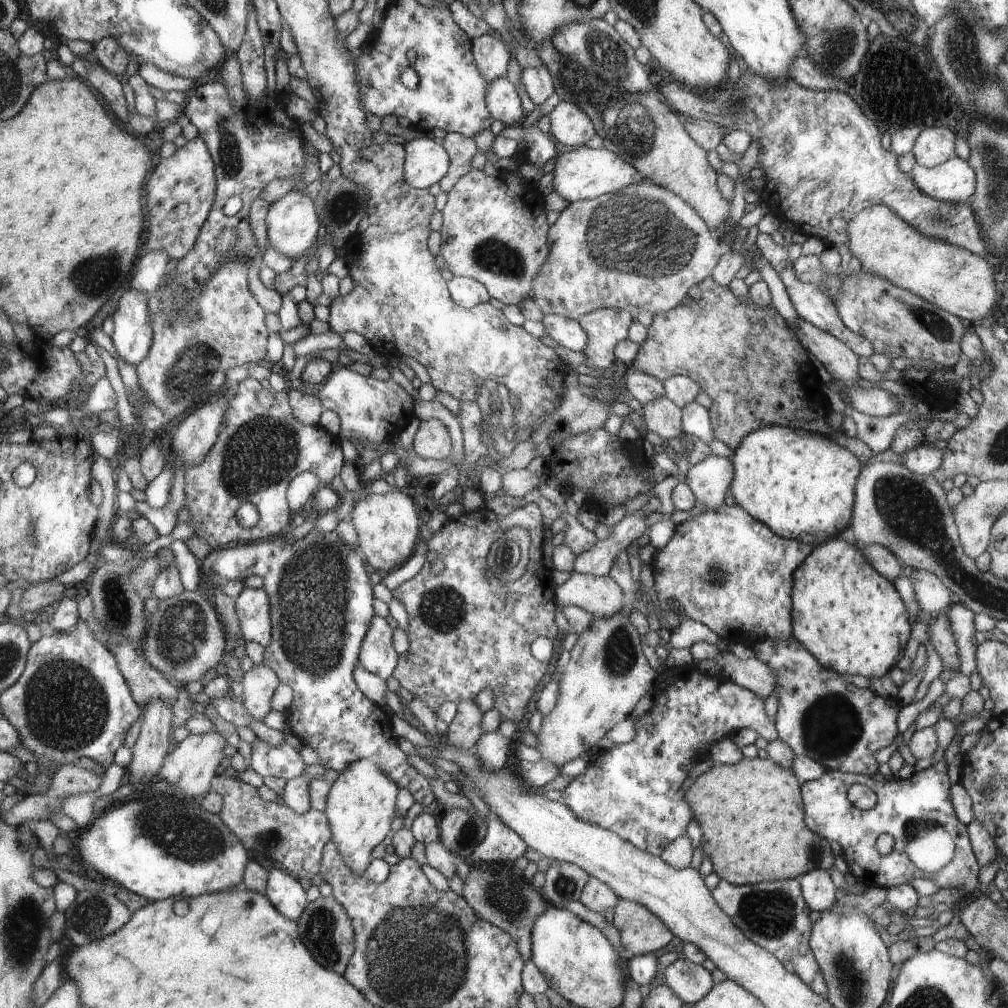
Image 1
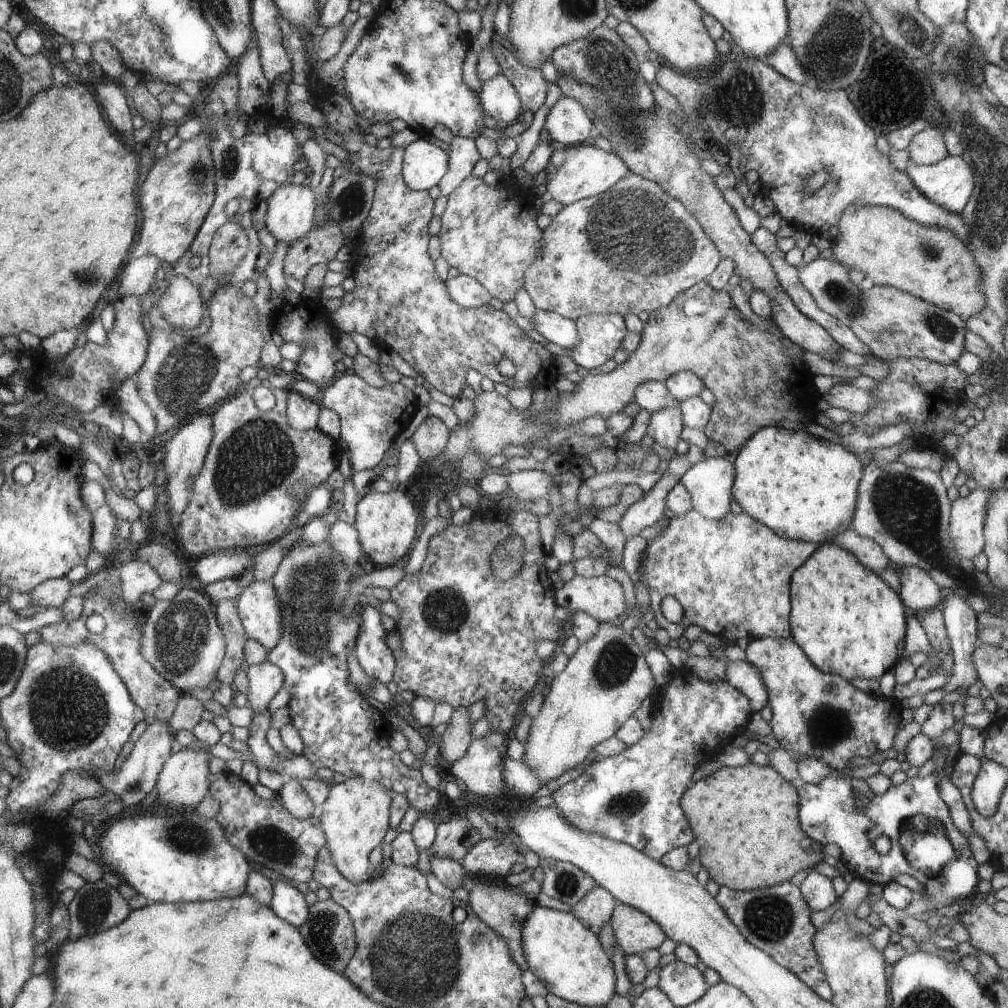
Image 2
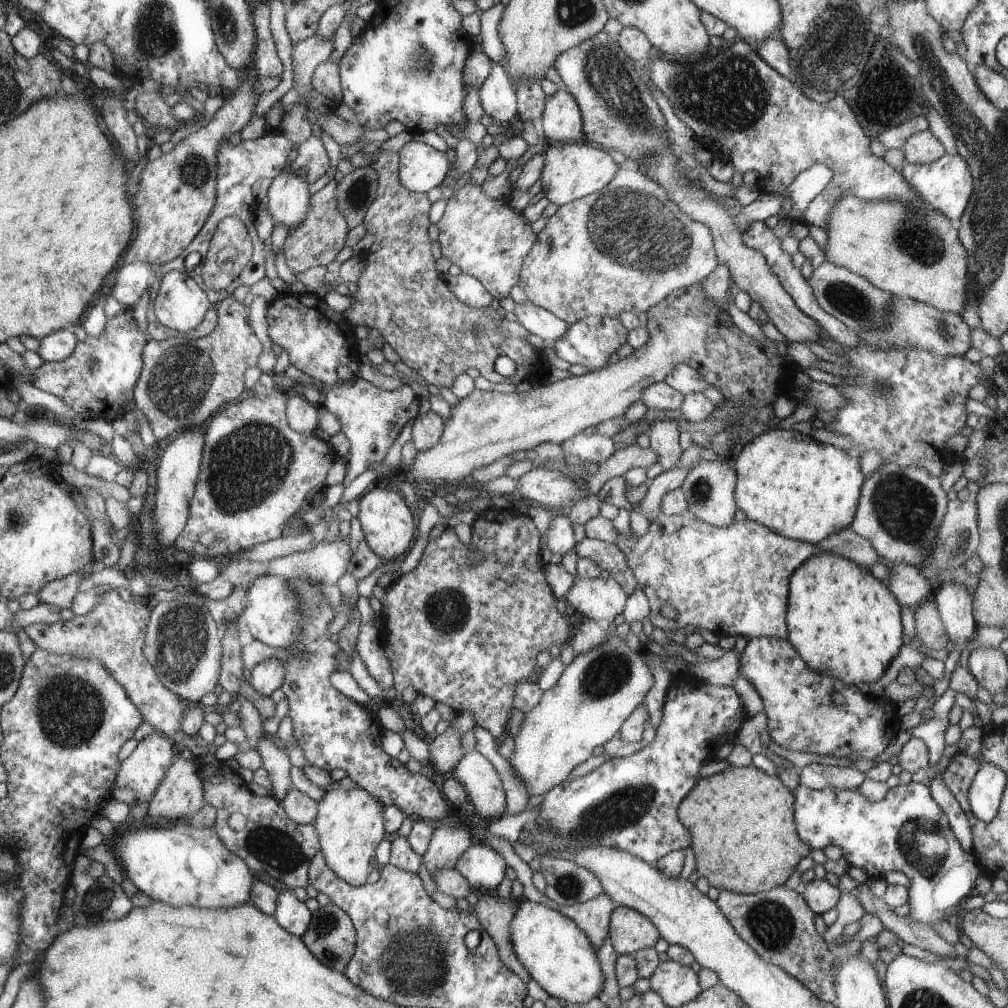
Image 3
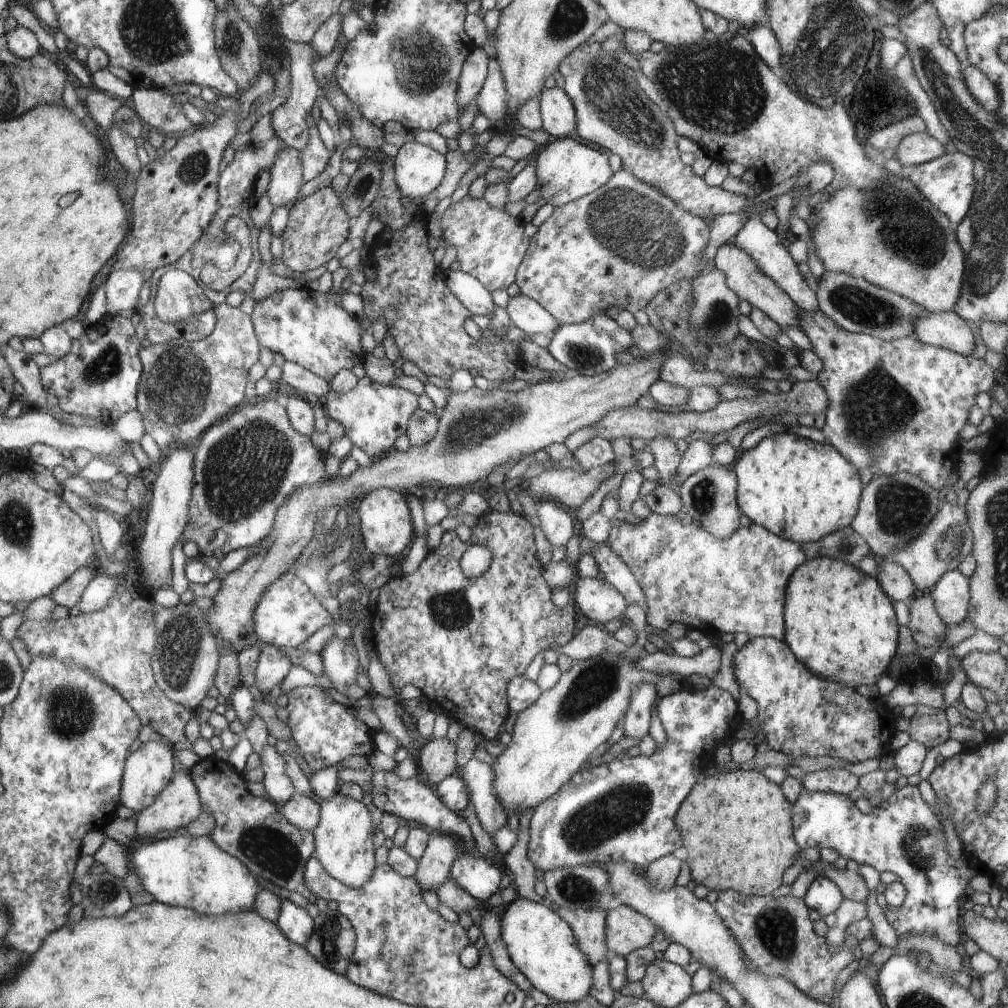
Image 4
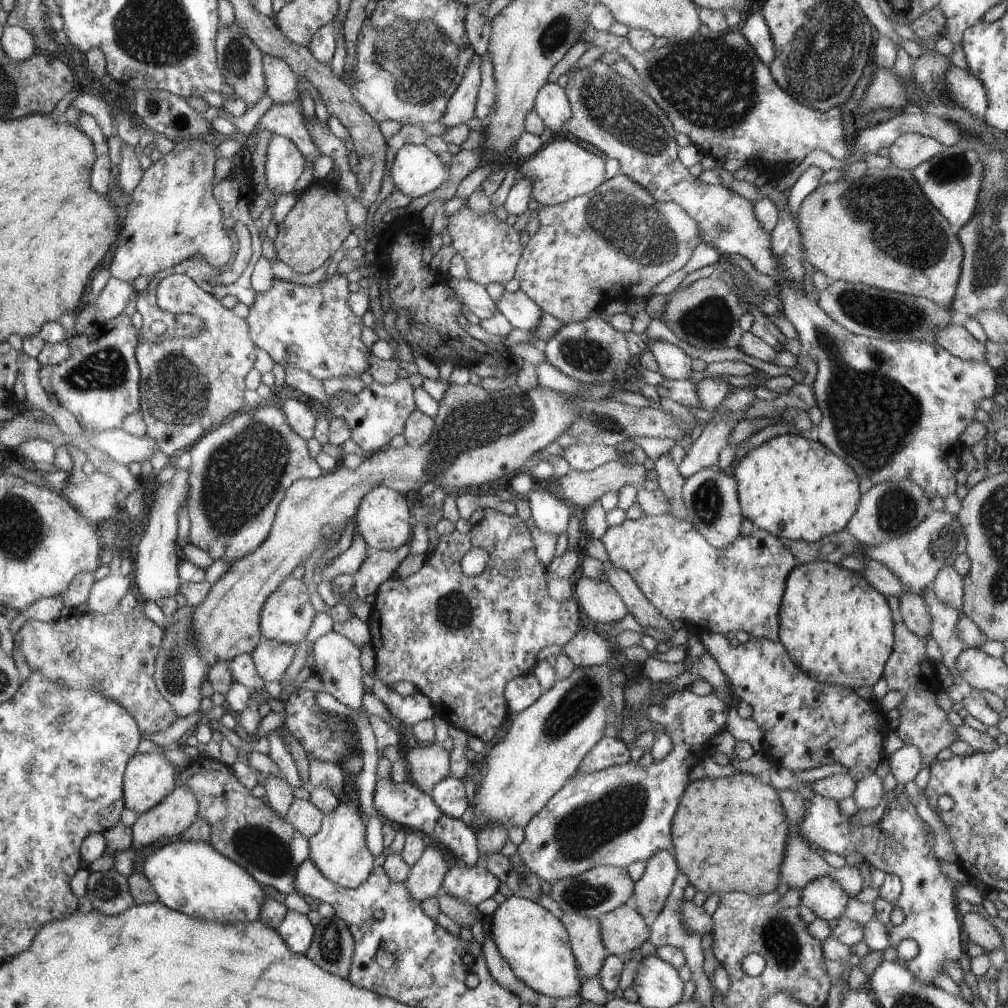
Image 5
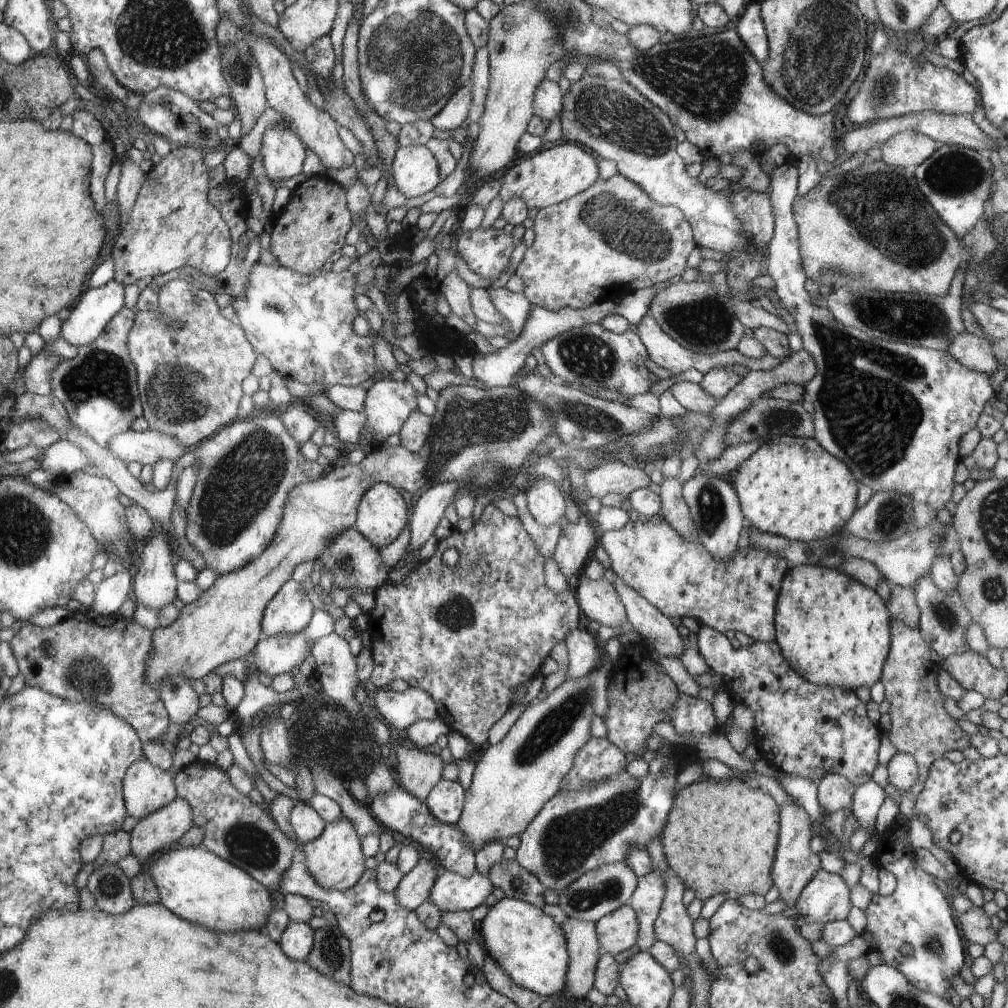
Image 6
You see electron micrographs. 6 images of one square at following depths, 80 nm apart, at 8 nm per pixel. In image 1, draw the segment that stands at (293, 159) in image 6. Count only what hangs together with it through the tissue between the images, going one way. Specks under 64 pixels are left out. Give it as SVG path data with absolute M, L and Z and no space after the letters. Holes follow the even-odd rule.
M294 187L278 201L269 204L266 216L267 238L275 250L292 260L303 257L307 250L318 242L318 214L314 208L312 197L302 189Z

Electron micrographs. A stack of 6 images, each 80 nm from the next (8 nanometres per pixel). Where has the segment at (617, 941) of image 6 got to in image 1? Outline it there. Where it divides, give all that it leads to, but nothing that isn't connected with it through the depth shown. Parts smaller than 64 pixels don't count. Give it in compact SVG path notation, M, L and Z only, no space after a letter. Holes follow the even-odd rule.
M619 899L612 918L628 955L647 955L664 949L674 935L655 914L638 903Z

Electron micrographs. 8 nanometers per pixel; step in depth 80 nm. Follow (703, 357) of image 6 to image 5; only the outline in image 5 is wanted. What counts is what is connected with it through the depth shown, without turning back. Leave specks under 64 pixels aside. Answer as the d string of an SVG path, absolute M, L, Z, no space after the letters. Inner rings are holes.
M652 340L647 344L647 350L652 352L654 360L660 367L660 374L666 379L690 380L692 370L692 358L680 350L678 346L664 342L664 340Z

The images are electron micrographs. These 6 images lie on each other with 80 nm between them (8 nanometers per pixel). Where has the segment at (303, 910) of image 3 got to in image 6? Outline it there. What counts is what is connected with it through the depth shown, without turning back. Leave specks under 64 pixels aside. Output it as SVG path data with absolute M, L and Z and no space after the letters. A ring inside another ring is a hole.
M289 921L279 938L280 946L290 958L306 963L313 950L313 932L309 924Z

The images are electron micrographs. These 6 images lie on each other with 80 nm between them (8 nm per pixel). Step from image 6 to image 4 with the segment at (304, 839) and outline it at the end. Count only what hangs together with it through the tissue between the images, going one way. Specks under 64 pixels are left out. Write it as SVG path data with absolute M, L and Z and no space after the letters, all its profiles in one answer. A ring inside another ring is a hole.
M296 793L289 801L279 807L279 811L296 828L308 832L313 832L321 821L321 805L316 797L309 798L306 795Z

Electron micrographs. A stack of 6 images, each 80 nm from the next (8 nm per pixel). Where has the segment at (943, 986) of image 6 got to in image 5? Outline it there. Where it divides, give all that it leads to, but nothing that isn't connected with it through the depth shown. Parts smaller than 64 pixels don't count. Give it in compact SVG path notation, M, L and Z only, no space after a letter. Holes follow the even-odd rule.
M900 793L890 808L884 810L880 820L865 826L852 825L851 817L854 816L844 816L840 803L818 794L805 801L804 810L806 814L800 830L802 838L806 838L810 844L819 846L821 852L828 851L845 857L850 854L860 856L870 867L894 874L902 882L902 894L895 907L904 912L904 922L900 926L892 924L890 916L894 906L877 904L874 913L888 930L889 947L897 948L905 939L916 941L919 947L916 958L908 961L897 959L895 962L906 966L920 982L933 984L935 978L944 972L944 962L958 962L962 958L962 928L954 900L958 890L955 887L957 882L942 873L941 860L933 849L934 832L928 833L928 824L917 813L916 805L908 800L906 794Z

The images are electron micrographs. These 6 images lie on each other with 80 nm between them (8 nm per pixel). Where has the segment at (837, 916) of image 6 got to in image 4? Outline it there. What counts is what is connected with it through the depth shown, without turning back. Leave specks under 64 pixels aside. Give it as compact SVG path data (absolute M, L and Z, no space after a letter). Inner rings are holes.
M818 876L808 886L808 891L803 900L804 904L810 908L810 911L815 911L824 918L824 916L835 912L845 900L845 897L832 880Z

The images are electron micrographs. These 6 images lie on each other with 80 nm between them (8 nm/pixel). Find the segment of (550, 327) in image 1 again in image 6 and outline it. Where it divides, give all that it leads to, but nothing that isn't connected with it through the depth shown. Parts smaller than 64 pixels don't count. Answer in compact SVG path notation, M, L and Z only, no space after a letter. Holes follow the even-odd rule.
M506 287L488 289L489 297L498 311L508 320L513 334L522 332L533 305L524 294L510 292Z

